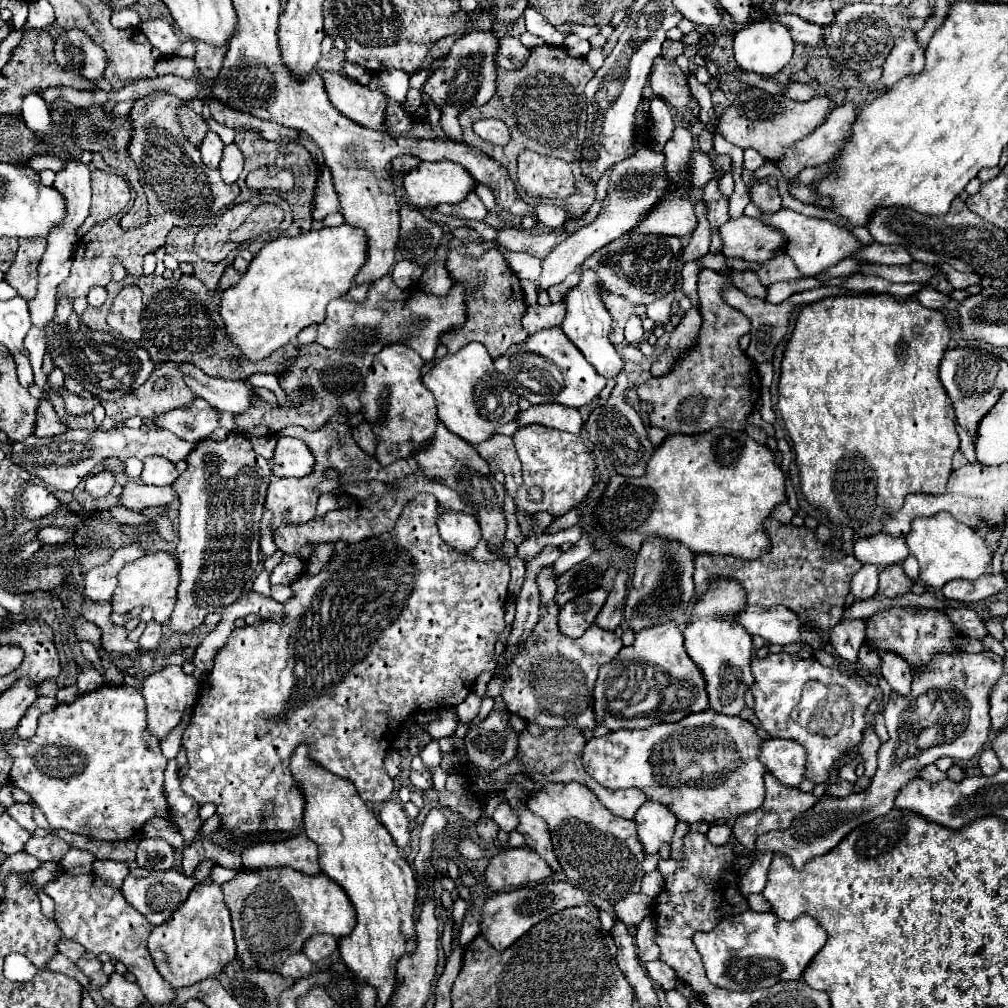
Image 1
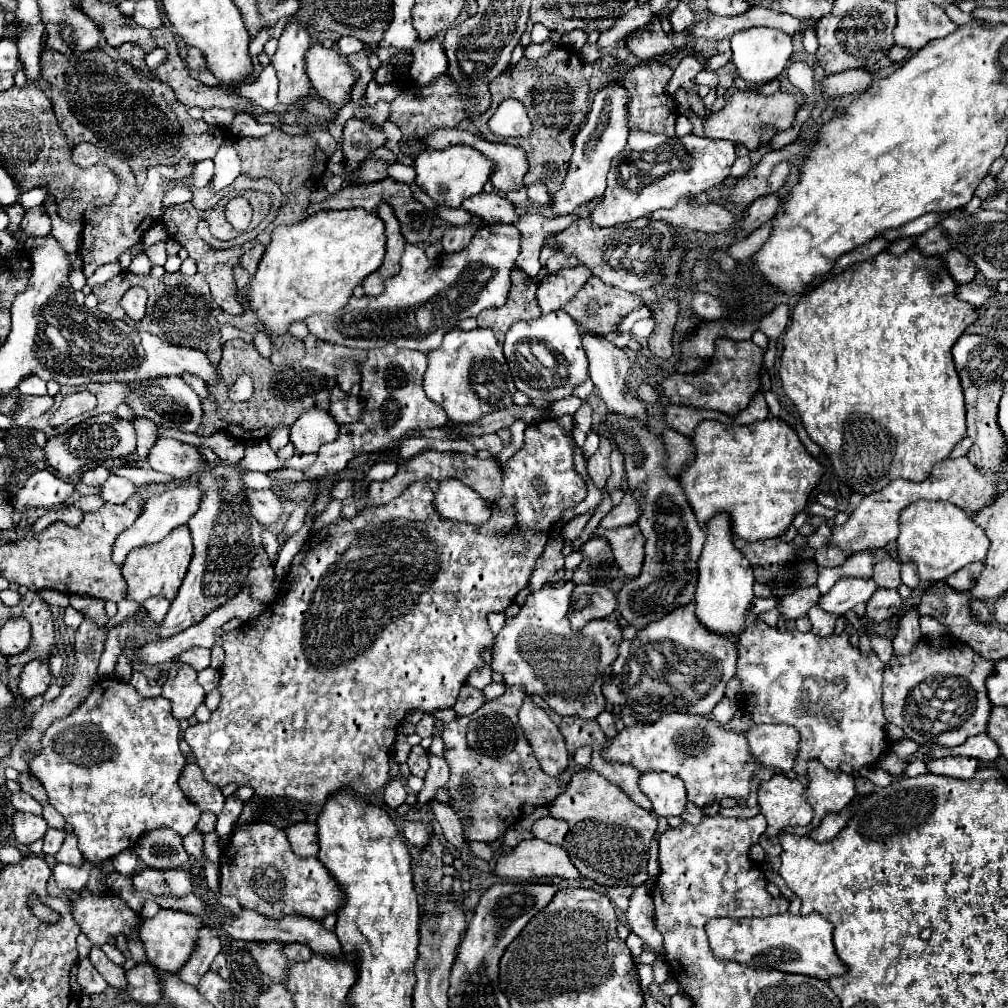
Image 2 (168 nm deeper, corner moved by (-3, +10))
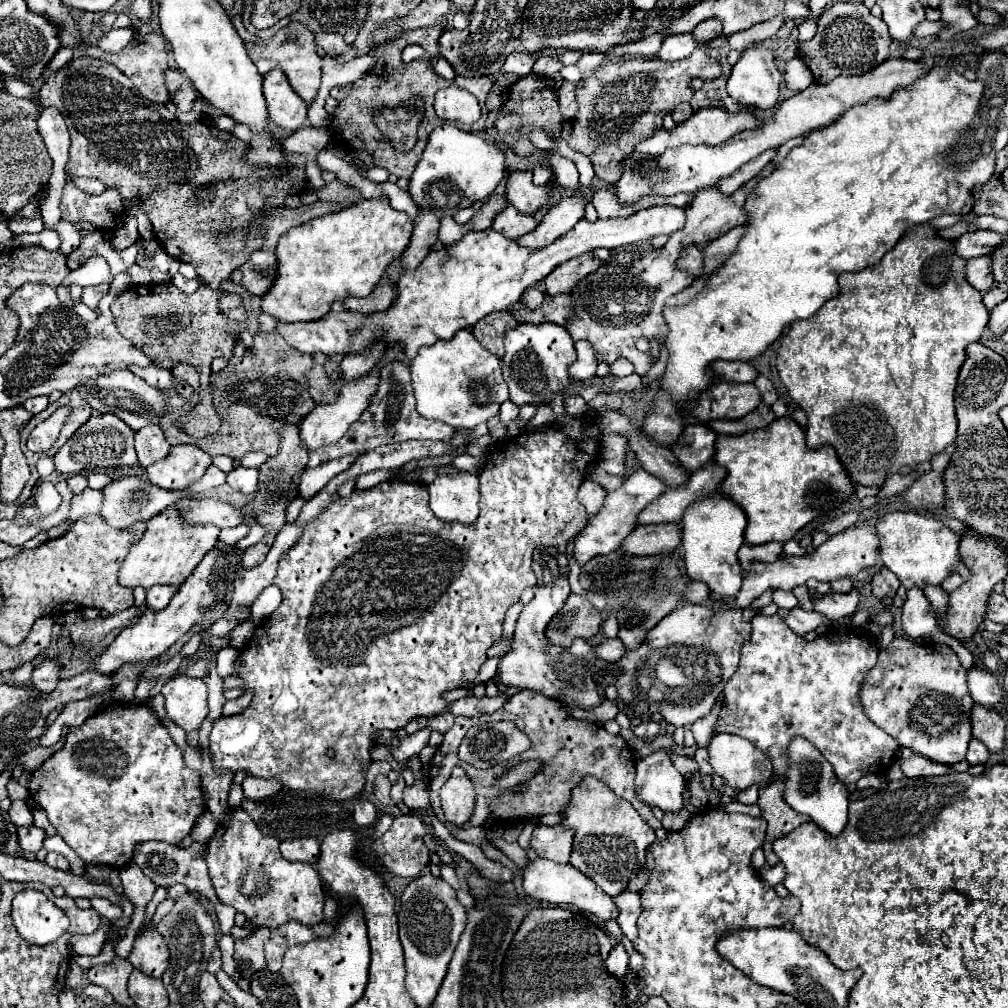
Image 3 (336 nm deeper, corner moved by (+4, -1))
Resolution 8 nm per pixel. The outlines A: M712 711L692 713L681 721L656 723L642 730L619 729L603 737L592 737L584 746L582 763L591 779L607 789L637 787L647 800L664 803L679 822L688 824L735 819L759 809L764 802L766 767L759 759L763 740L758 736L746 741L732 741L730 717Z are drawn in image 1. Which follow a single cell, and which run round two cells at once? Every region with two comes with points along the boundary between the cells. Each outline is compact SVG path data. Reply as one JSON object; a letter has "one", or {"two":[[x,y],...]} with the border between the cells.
{"A":"one"}

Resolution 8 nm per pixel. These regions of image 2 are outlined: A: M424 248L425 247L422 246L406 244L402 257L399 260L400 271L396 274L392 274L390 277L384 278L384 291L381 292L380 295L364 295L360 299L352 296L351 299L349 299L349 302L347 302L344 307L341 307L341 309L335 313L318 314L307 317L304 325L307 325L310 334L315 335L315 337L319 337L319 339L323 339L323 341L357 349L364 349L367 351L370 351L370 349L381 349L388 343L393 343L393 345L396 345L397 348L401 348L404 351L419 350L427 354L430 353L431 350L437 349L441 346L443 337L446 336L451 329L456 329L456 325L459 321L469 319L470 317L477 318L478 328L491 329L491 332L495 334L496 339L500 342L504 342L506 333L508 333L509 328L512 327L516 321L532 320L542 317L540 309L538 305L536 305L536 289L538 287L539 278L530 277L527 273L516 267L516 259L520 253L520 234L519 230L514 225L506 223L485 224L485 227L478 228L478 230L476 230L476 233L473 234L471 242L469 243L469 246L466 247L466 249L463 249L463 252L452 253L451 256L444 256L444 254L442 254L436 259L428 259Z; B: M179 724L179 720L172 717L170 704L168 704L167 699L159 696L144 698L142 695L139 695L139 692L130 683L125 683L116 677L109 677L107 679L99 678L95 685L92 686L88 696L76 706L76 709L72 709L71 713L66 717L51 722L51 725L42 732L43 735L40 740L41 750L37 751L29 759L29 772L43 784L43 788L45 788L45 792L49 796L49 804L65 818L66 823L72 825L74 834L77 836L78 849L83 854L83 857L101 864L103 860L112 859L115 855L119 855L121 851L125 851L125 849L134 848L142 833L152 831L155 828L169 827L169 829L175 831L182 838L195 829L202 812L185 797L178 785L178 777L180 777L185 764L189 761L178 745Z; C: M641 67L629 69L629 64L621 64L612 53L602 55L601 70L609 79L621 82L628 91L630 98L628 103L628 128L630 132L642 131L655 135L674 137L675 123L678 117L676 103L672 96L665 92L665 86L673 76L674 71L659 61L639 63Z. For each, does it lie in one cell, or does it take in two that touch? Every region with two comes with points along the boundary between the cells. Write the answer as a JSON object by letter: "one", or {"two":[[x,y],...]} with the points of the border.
{"A":{"two":[[515,267],[509,274],[510,286],[503,304],[484,309],[477,317]]},"B":"one","C":"one"}

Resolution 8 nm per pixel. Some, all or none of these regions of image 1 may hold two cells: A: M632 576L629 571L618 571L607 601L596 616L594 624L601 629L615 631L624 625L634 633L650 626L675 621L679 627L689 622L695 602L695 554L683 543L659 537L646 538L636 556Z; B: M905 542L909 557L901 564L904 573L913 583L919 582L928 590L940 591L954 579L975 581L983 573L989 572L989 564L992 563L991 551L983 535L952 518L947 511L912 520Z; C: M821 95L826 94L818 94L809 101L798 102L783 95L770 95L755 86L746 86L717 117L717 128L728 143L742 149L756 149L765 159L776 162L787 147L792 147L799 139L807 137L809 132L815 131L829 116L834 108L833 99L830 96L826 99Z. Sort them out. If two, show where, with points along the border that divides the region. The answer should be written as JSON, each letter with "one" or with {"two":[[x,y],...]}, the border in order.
{"A":{"two":[[630,576],[622,608],[623,624]]},"B":{"two":[[909,555],[911,554],[916,560],[919,581]]},"C":"one"}

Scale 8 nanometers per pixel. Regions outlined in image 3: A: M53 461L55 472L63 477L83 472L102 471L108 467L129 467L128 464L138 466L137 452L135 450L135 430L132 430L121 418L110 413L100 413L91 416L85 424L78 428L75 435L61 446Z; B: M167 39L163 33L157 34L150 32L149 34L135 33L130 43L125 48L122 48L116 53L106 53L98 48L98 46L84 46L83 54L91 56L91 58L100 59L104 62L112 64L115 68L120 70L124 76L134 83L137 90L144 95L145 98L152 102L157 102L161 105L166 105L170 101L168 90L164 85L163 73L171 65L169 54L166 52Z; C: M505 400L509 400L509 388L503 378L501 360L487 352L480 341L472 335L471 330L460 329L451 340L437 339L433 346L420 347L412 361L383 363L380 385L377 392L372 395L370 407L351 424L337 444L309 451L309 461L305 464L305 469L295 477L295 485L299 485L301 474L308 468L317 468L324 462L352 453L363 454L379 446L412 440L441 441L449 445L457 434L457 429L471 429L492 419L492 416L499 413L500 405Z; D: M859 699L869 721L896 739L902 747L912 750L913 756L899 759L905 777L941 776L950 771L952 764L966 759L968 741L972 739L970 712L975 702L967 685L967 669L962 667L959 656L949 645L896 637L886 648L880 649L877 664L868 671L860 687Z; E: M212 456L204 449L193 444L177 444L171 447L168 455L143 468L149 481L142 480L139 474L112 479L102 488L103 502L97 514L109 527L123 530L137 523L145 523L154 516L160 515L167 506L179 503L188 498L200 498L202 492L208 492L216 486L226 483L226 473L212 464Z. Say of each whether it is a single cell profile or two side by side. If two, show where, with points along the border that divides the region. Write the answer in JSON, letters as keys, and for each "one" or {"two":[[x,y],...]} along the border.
{"A":"one","B":"one","C":{"two":[[408,362],[415,408],[426,417],[440,419],[457,428]]},"D":{"two":[[914,755],[922,755],[949,766]]},"E":{"two":[[211,463],[201,477],[182,489],[168,489],[148,481]]}}

